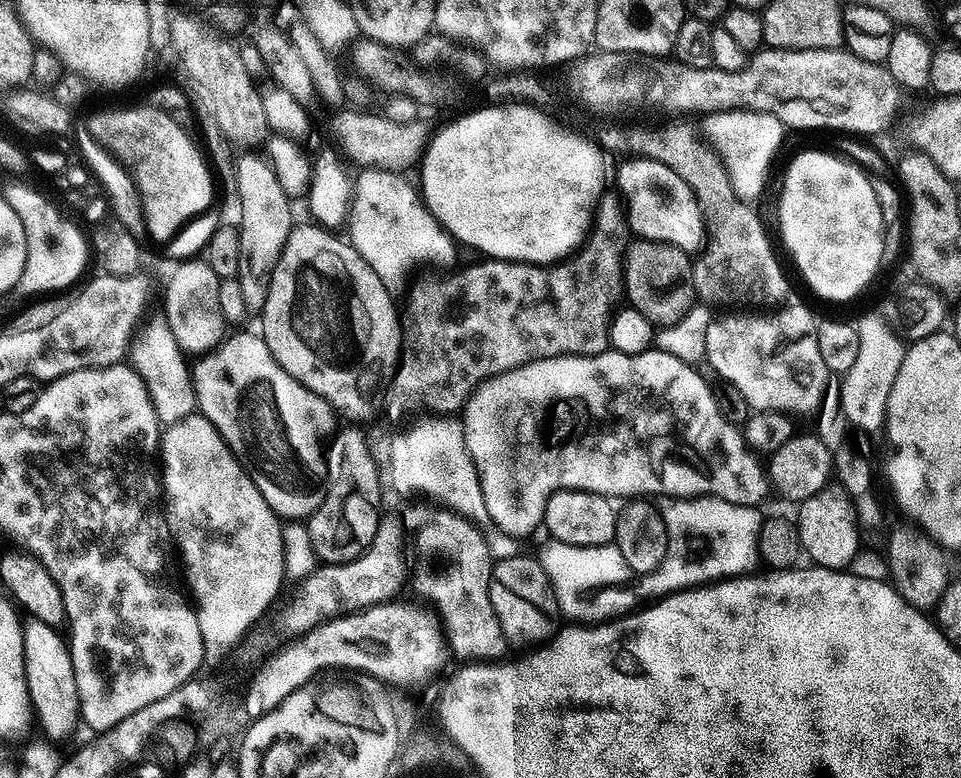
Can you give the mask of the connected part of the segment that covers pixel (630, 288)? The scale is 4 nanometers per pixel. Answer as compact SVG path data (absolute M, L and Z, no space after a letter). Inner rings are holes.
M637 239L637 244L627 247L624 262L624 287L626 300L638 309L653 326L668 328L688 313L697 303L696 286L692 281L692 265L689 253L672 244L657 240Z

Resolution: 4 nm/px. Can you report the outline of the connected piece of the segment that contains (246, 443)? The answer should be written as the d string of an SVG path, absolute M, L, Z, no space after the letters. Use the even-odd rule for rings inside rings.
M240 332L237 336L229 335L227 339L213 348L211 352L207 352L199 357L197 364L191 365L191 375L193 388L196 391L196 408L199 415L205 416L213 426L222 434L222 438L230 446L230 450L235 456L240 457L240 463L244 465L244 469L252 476L252 481L258 486L258 490L262 494L262 498L266 498L266 502L277 516L284 522L304 522L310 516L315 514L323 500L327 496L330 475L328 472L327 451L326 445L329 443L330 437L337 431L338 421L337 413L334 411L331 404L327 404L322 397L314 394L306 386L299 384L294 377L286 374L286 370L282 370L282 366L274 358L274 354L270 354L270 350L266 346L263 335L252 332Z

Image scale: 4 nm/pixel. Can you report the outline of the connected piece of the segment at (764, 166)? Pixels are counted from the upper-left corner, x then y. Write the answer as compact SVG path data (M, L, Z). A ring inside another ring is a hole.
M710 112L703 117L702 136L709 148L716 151L724 169L728 171L730 186L740 200L756 202L764 192L764 183L768 180L768 167L784 140L786 129L778 118L765 112Z

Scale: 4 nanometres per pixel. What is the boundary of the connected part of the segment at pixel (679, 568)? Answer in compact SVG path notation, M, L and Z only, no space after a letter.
M717 496L676 498L669 504L672 505L663 509L664 521L668 527L666 558L656 571L645 572L639 577L641 590L646 595L652 596L648 598L664 598L686 588L730 580L757 571L756 563L760 564L762 560L760 533L765 522L765 517L760 516L761 509L759 507L738 506L734 502L726 502Z

